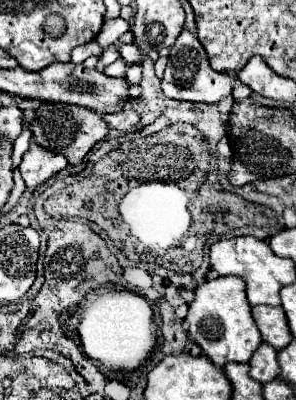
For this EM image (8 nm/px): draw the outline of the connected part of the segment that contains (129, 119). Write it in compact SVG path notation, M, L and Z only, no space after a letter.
M118 111L114 115L104 115L104 121L108 123L110 129L130 131L140 121L140 115L136 111Z

